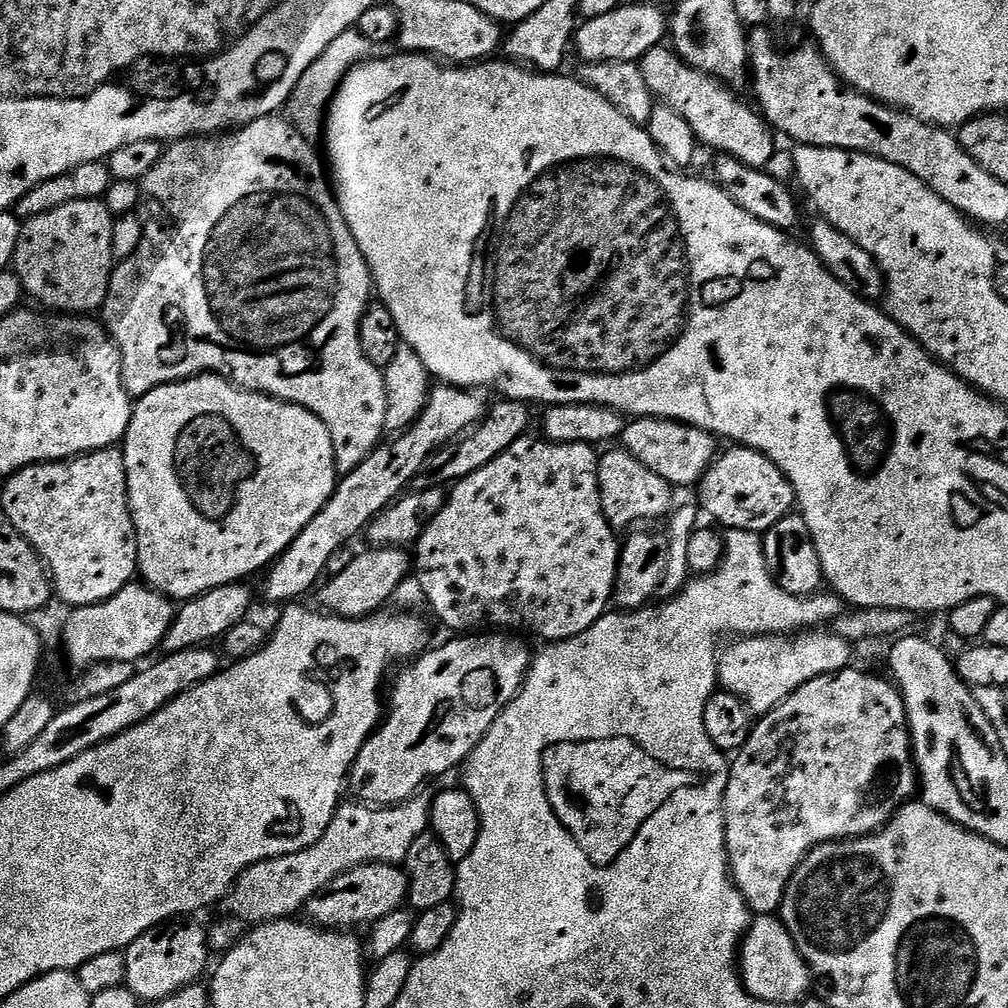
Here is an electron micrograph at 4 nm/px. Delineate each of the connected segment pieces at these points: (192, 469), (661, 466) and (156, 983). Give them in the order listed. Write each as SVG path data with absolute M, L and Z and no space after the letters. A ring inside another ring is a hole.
M201 374L191 376L189 380L175 380L172 384L163 384L135 401L128 433L122 441L124 465L128 475L128 505L132 511L132 521L136 527L138 542L139 575L143 583L176 602L193 600L203 592L214 590L223 584L235 584L243 581L251 572L267 569L298 538L298 534L318 513L324 509L329 498L336 493L338 473L334 446L330 430L310 410L287 400L277 400L262 392L250 392L236 387L231 380L219 374Z
M656 416L629 419L622 435L622 448L673 486L699 485L718 455L716 444L717 437L711 432L695 428L693 424L680 424L676 420L659 420Z
M173 918L139 936L124 952L124 983L136 995L137 1001L164 1000L189 984L197 983L201 979L200 975L208 968L208 931L196 918Z

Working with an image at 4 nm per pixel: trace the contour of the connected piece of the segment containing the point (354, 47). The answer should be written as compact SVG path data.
M349 30L338 34L338 38L334 38L334 42L330 42L330 46L322 50L322 54L318 54L310 70L302 74L298 86L294 86L288 99L286 116L307 140L315 141L321 135L328 106L336 96L346 74L355 64L363 64L373 52L374 45L370 42L370 38L366 38L359 30Z

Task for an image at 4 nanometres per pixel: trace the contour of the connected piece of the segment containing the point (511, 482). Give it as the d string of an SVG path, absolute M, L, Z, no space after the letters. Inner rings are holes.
M545 438L528 439L516 440L501 456L494 458L488 465L482 466L480 470L468 477L455 481L452 489L456 489L447 495L442 510L430 521L414 545L414 577L422 586L424 600L436 611L437 618L446 627L456 631L453 633L472 634L477 630L488 629L511 630L516 634L533 632L534 635L541 636L544 642L569 640L590 630L590 626L594 626L594 622L602 619L613 603L616 591L616 571L620 568L622 544L619 539L616 541L618 532L612 528L603 512L599 486L601 457L597 449L591 444L556 444Z

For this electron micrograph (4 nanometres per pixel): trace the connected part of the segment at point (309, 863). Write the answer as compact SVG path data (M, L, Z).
M417 794L411 800L403 800L401 804L391 806L369 806L364 802L356 804L341 803L336 810L336 816L331 820L330 826L323 837L306 850L298 854L282 855L278 858L267 859L266 862L252 864L239 876L226 900L229 913L237 916L247 923L264 923L267 920L283 919L300 911L308 900L321 892L334 878L357 868L359 864L395 864L404 862L407 858L411 844L430 828L430 800L424 794Z

